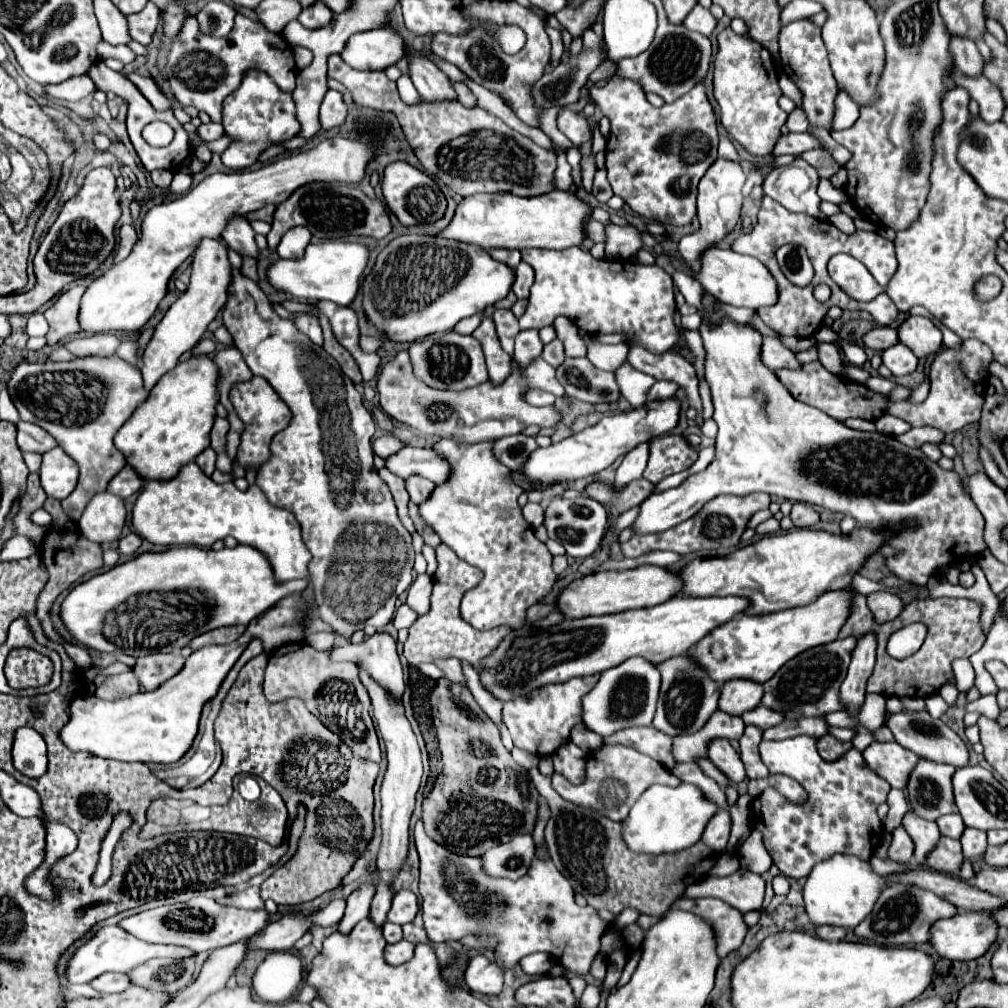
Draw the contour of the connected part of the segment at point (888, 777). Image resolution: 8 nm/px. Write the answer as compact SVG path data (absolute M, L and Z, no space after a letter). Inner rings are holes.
M874 742L862 752L868 768L882 776L892 788L904 788L908 774L920 760L914 752L902 748L898 742Z

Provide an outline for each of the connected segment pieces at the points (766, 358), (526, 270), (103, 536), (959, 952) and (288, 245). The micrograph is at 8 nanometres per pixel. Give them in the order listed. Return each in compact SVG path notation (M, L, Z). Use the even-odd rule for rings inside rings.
M764 336L764 342L762 342L762 362L770 370L800 366L800 362L794 358L794 352L788 350L778 338L770 338L770 336Z
M520 262L514 270L516 278L514 278L514 284L512 284L512 290L518 298L528 298L530 296L530 286L534 284L534 270L530 264L526 262Z
M102 492L88 502L82 518L78 520L78 530L84 538L96 544L110 544L118 540L126 522L126 508L122 498Z
M964 912L938 920L930 928L930 944L940 958L974 960L996 940L998 926L986 912Z
M302 226L292 228L282 236L276 252L280 258L298 258L304 254L304 248L308 246L310 238L312 238L312 234L308 228L302 228Z

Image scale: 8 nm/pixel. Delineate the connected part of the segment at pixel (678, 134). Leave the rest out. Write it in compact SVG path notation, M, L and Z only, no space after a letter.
M612 76L604 86L590 88L590 100L610 118L610 138L606 144L606 170L616 196L620 196L636 214L656 220L664 226L686 226L696 218L696 188L708 166L716 160L718 130L716 114L708 102L704 82L698 82L688 94L672 104L654 108L648 104L644 90L632 82Z

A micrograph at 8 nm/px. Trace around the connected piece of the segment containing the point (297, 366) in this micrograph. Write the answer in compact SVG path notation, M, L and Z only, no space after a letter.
M232 268L228 302L224 306L224 326L232 334L234 346L242 352L252 374L266 378L294 414L290 426L272 438L272 458L258 472L256 484L268 496L270 504L290 510L302 526L302 538L312 552L308 570L320 618L344 640L350 640L356 630L370 624L386 626L394 616L396 598L412 584L414 550L410 534L396 516L392 494L380 480L372 462L370 440L376 430L372 414L366 410L360 392L340 370L338 362L322 346L316 346L298 332L292 320L282 320L260 286L238 268Z

